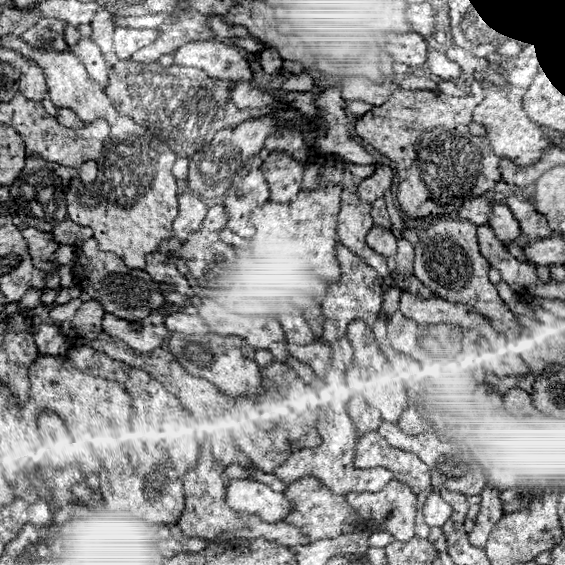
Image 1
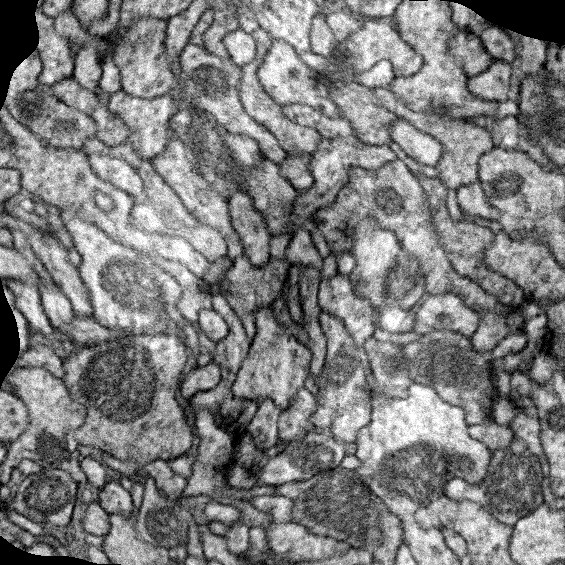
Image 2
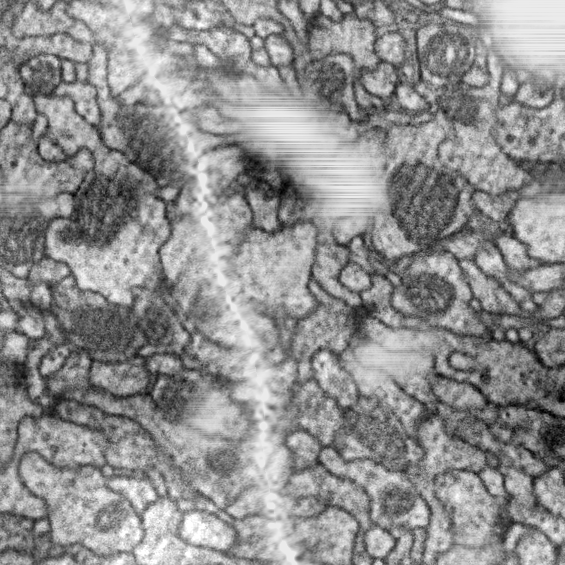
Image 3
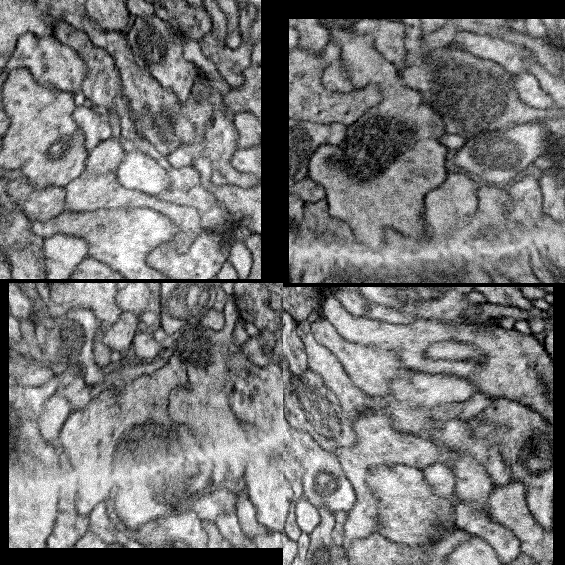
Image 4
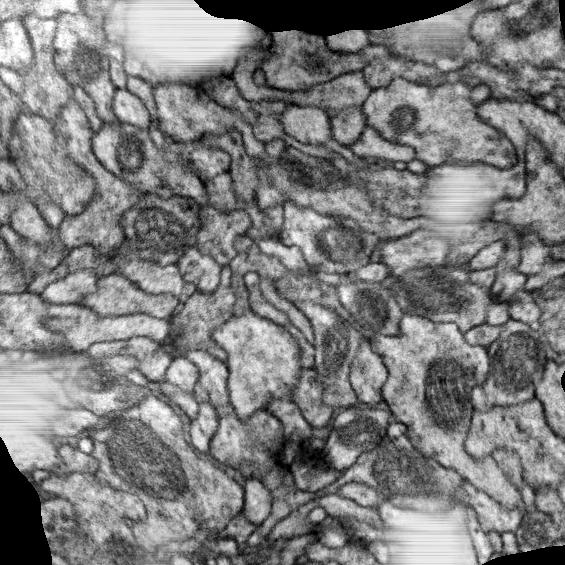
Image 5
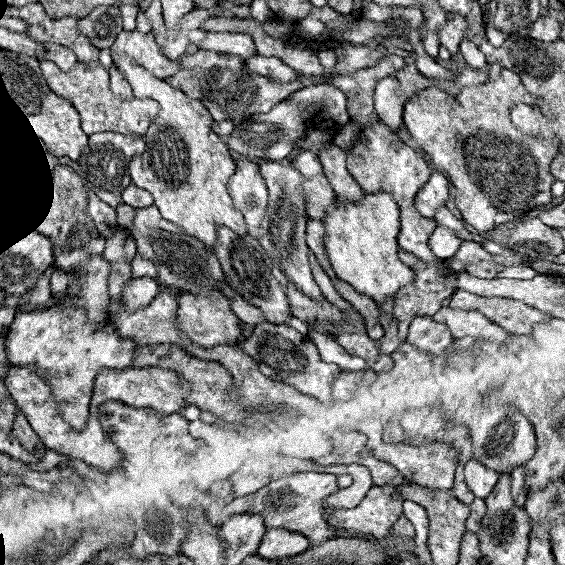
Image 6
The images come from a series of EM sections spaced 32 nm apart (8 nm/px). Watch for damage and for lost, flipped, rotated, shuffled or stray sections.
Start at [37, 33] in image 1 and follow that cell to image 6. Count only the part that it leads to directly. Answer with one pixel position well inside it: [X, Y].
[103, 28]

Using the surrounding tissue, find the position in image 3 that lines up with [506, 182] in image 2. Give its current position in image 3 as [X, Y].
[112, 520]

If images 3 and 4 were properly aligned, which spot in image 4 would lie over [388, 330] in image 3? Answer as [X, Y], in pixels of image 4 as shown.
[347, 316]

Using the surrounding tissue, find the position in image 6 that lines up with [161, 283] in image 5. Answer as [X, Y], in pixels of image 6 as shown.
[467, 321]

